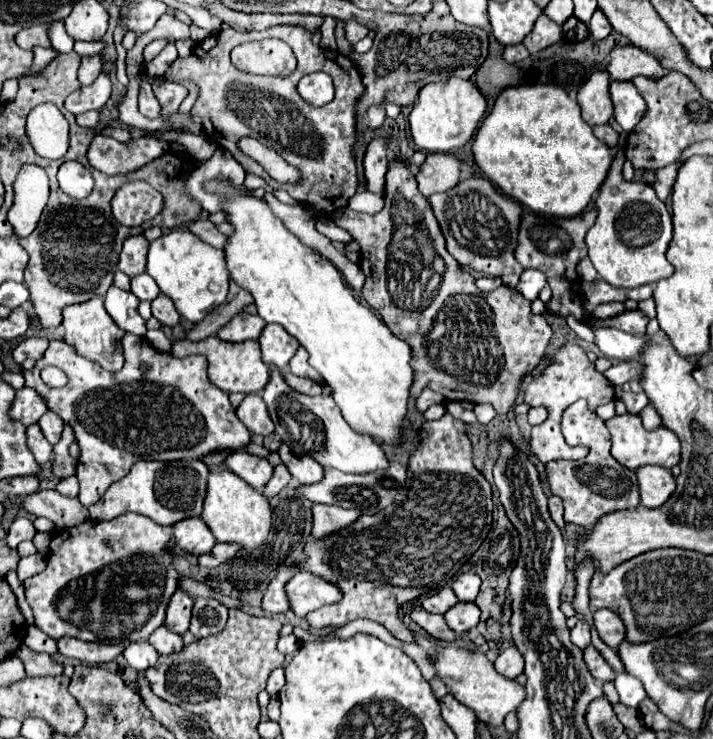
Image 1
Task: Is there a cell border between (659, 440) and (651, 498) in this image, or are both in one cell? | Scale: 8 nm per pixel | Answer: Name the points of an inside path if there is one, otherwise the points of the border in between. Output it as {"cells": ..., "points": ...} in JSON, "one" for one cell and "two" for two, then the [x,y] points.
{"cells":"two","points":[[636,471],[639,468],[648,465],[659,465],[660,467],[671,469]]}

